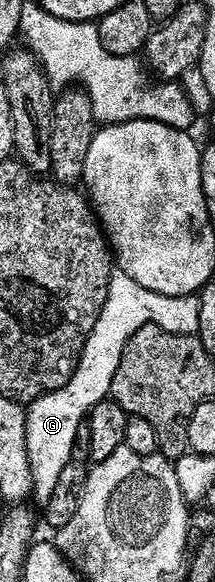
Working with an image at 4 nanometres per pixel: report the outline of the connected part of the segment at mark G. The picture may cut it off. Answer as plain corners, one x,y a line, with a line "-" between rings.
122,271
111,274
107,282
107,302
99,309
93,323
93,331
79,356
75,374
65,383
65,387
51,393
42,393
26,406
27,459
31,468
33,497
39,503
46,503
57,487
61,467
73,460
75,440
81,437
81,426
91,411
91,406
104,400
110,394
111,380
121,359
123,344
143,325
161,325
174,329
176,333
198,334
199,302
194,296
170,297
164,293
154,293
129,279

